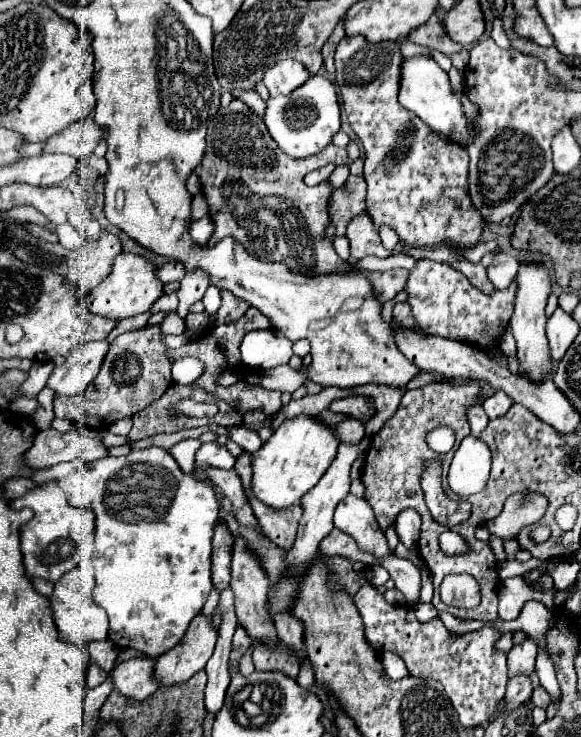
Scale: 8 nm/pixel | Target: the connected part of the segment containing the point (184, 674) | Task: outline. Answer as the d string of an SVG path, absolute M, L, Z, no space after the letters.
M195 616L183 640L155 660L153 680L165 688L187 682L193 674L205 668L207 660L213 654L215 642L217 632L213 630L209 616Z

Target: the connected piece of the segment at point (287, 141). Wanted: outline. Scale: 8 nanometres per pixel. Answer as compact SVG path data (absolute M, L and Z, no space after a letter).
M313 76L307 84L301 84L287 96L269 98L265 102L265 126L279 148L293 158L305 158L321 152L331 144L333 136L341 128L341 110L335 86L323 76Z

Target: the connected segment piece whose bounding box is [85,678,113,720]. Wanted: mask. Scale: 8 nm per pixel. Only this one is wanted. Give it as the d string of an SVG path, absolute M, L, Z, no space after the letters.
M107 678L107 682L103 682L101 686L93 688L93 690L87 690L87 696L85 696L85 718L91 720L93 716L99 714L101 706L105 704L107 696L111 694L113 690L113 684L111 684L111 678Z

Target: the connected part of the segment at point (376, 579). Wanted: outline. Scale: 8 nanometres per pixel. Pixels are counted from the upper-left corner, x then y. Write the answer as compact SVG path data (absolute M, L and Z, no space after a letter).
M373 566L371 568L371 580L369 582L373 586L383 586L387 580L389 580L389 572L385 568L381 568L381 566Z

